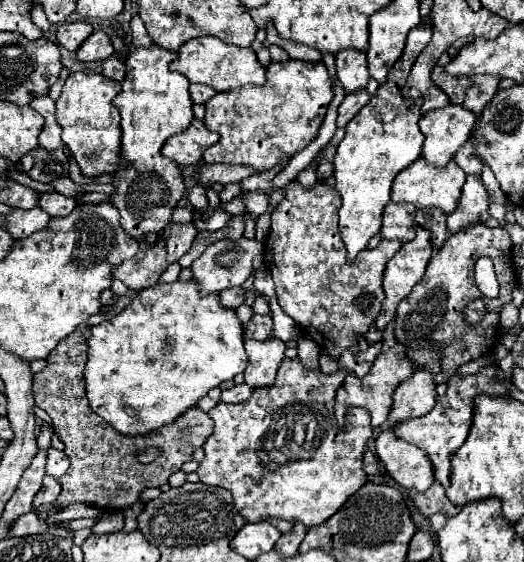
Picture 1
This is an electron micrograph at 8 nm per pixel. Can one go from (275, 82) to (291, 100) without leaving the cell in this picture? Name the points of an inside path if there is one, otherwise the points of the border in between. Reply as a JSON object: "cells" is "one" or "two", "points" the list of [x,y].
{"cells":"one","points":[[295,85]]}

